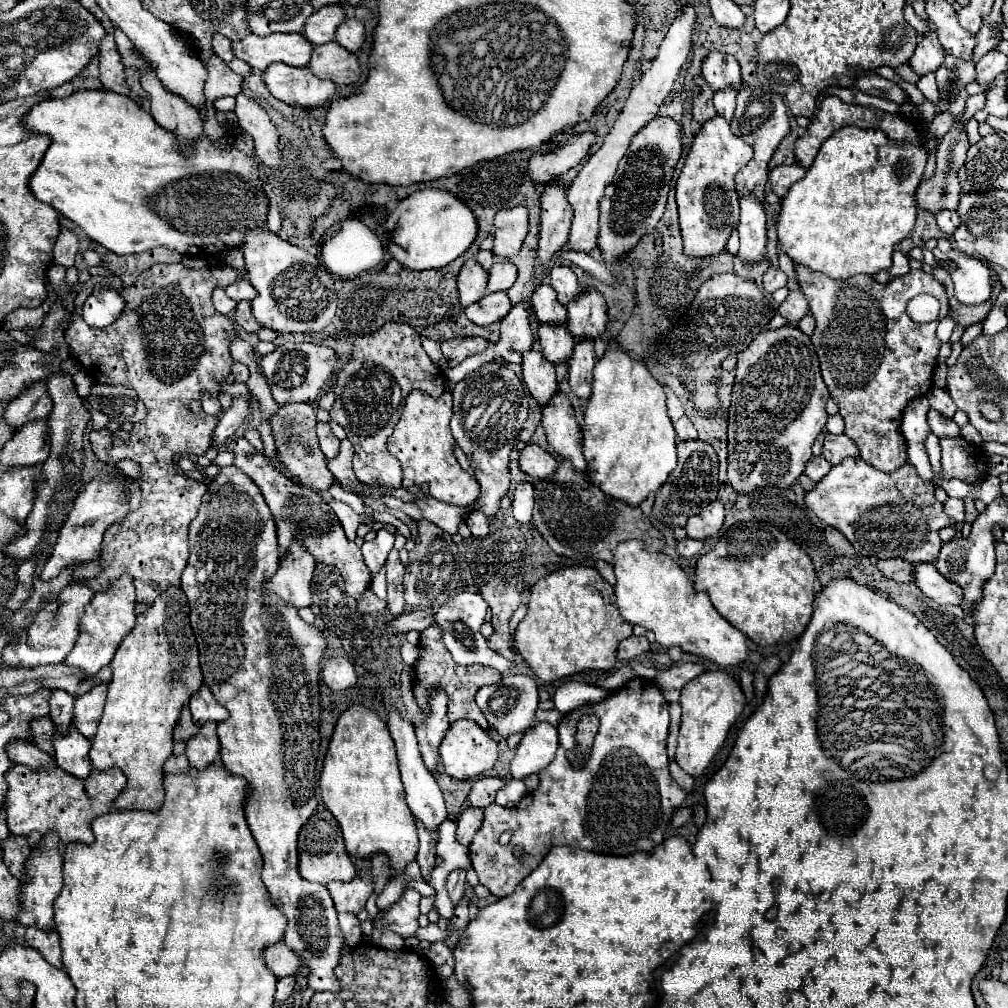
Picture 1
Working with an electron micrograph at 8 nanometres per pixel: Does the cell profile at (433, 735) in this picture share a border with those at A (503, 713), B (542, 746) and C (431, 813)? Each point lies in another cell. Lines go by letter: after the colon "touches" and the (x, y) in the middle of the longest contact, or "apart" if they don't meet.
A: apart
B: apart
C: touches (420, 751)

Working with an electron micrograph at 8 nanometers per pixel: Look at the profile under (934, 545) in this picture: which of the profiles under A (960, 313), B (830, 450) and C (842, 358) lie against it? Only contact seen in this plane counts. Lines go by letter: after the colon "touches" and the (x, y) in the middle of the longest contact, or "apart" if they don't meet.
A: apart
B: touches (844, 459)
C: touches (878, 468)

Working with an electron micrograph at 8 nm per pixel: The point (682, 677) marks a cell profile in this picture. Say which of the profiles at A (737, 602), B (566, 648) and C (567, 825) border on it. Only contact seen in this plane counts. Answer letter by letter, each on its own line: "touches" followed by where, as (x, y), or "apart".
A: apart
B: apart
C: touches (660, 690)

